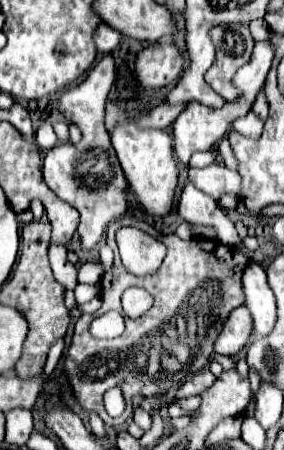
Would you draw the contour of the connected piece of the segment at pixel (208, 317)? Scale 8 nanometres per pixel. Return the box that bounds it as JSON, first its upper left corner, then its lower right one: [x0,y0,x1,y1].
[65,218,247,428]

